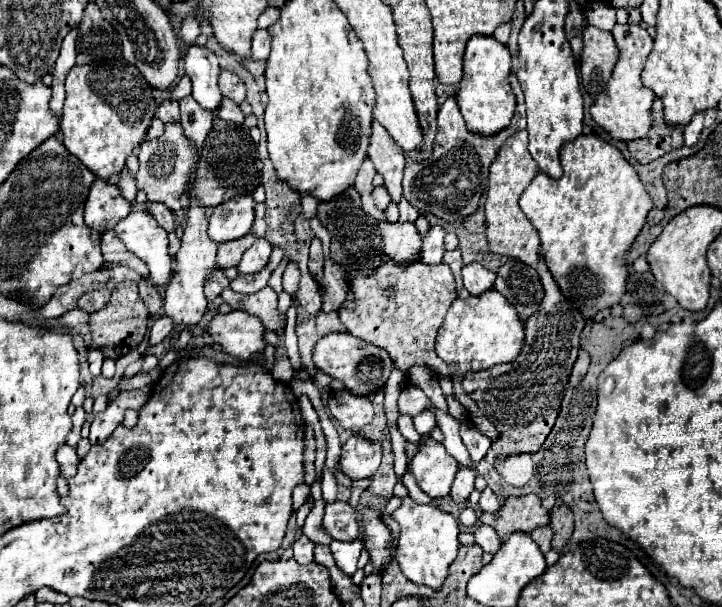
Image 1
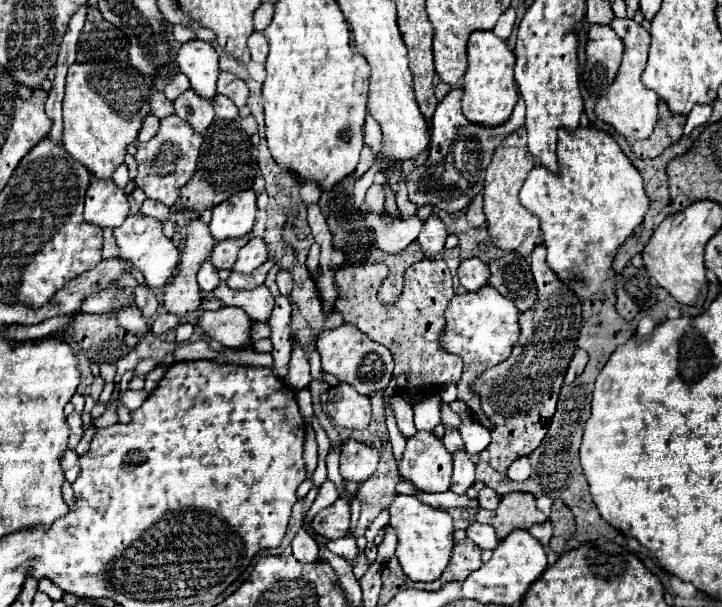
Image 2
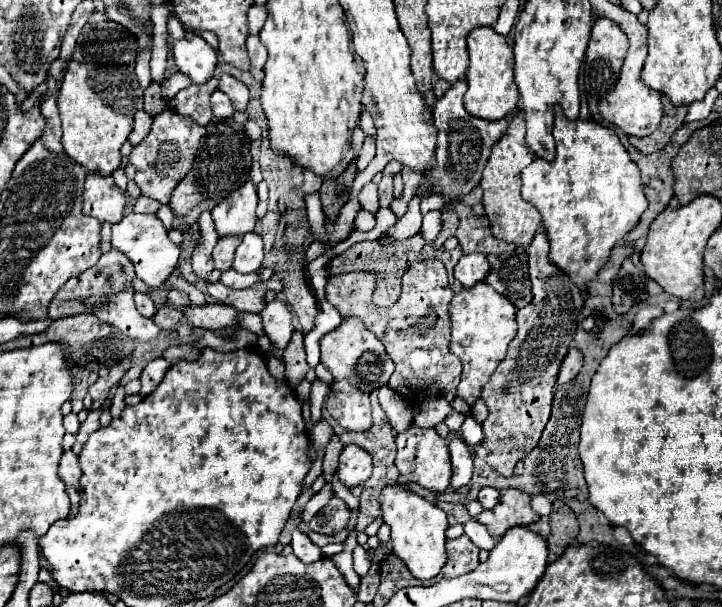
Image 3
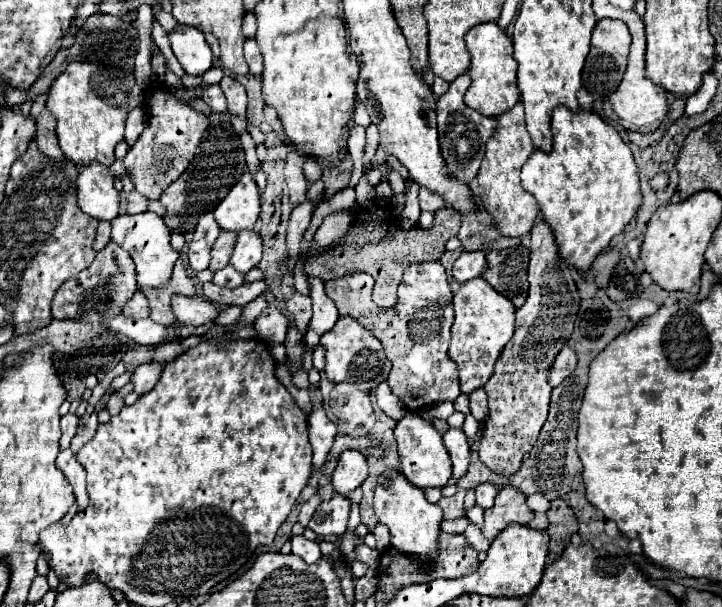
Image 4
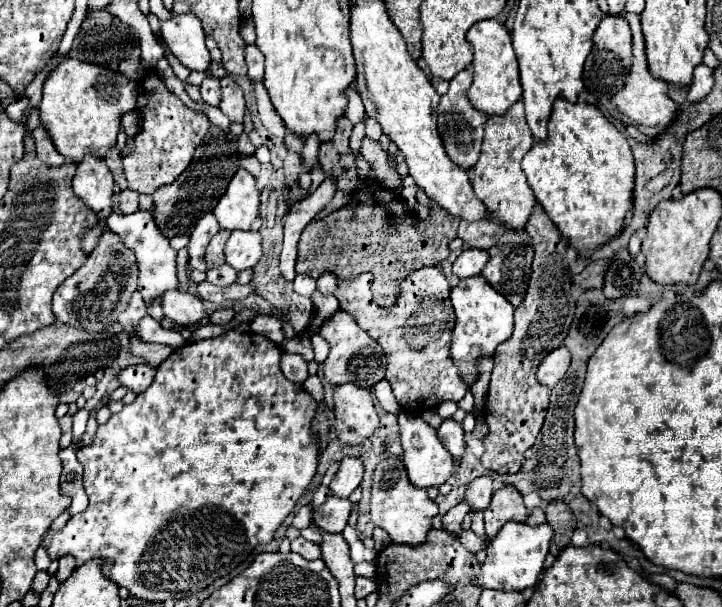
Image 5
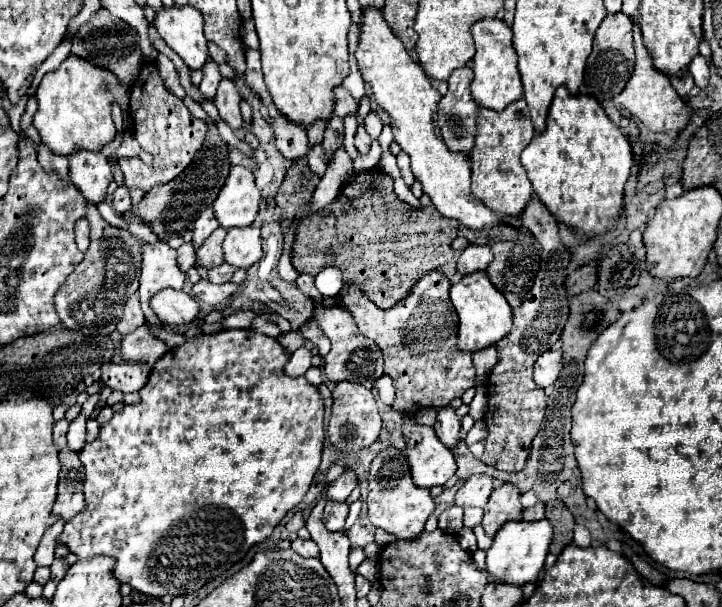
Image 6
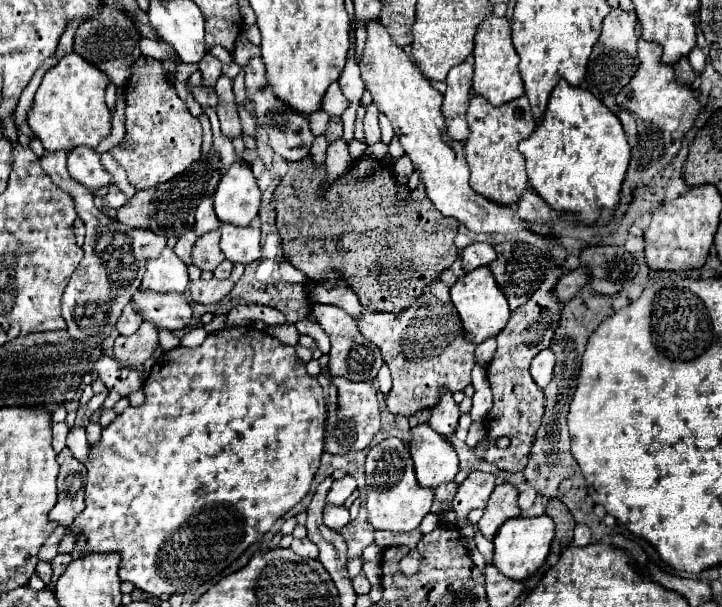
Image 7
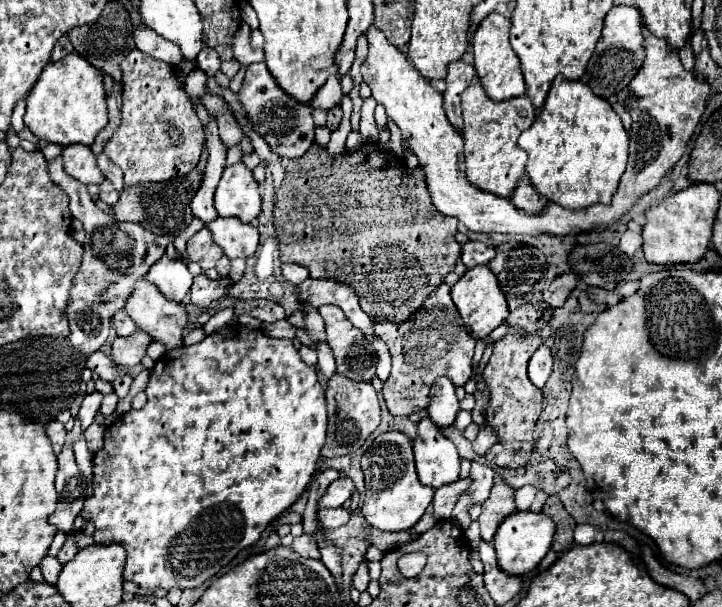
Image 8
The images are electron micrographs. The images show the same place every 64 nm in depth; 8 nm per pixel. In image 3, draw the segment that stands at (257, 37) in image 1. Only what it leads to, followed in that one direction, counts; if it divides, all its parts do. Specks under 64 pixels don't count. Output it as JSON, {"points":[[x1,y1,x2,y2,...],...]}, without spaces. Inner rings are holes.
{"points":[[248,36,248,40,246,40,246,50,248,50,248,56,250,56,252,68,262,68,264,62,266,62,266,48,264,48,264,44,260,42,258,36]]}

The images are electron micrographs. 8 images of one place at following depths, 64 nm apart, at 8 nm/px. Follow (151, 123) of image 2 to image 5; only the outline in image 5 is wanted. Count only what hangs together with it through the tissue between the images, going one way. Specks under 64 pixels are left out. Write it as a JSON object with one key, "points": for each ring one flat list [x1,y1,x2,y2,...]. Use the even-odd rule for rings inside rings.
{"points":[[132,110,128,114,122,116,122,126,126,130,126,136,136,136,138,128,140,128,140,118,138,118,138,112]]}

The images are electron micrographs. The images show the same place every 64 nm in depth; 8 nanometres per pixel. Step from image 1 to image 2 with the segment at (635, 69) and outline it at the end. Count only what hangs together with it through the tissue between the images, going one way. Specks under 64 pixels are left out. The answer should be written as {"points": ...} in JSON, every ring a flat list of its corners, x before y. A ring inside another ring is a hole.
{"points":[[614,16,610,26,616,30,616,34,624,40,624,58,618,70,618,76,614,80,614,84,608,88,608,92,598,100,594,112,600,120,604,120,606,124,614,126,618,134,636,140,636,138,648,138,656,126,658,120,658,96,648,90,642,82,640,82,640,74,646,67,646,54,648,54,648,46,650,46,650,34,634,20,634,18,618,18]]}

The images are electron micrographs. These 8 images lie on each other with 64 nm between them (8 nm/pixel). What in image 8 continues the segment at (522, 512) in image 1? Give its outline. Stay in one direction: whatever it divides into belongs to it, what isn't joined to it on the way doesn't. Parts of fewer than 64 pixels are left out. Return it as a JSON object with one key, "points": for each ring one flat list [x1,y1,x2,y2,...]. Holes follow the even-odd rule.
{"points":[[494,484,492,492,488,496,488,500,482,504,482,514,478,518,480,522,480,530,482,530,482,540,484,542,492,542,496,528,500,526,500,522,516,512,514,506,514,498,512,498,512,488,508,484]]}

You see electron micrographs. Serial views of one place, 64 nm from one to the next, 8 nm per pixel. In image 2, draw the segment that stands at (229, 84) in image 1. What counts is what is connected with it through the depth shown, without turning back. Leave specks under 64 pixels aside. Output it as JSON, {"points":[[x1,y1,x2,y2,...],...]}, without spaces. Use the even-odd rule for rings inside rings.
{"points":[[220,72,220,78,218,78,218,92,222,92,224,96,228,96,238,108,246,106,246,100,248,100,248,86,244,80,236,78,234,74,230,72]]}

